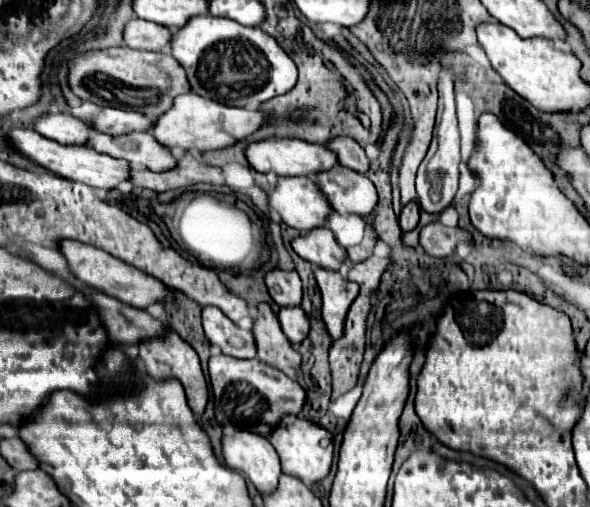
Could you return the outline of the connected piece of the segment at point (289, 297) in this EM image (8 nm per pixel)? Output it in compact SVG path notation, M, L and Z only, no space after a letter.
M274 268L268 270L266 276L266 288L270 298L278 304L278 306L298 306L302 300L302 282L300 276L294 270L282 270L282 268Z

